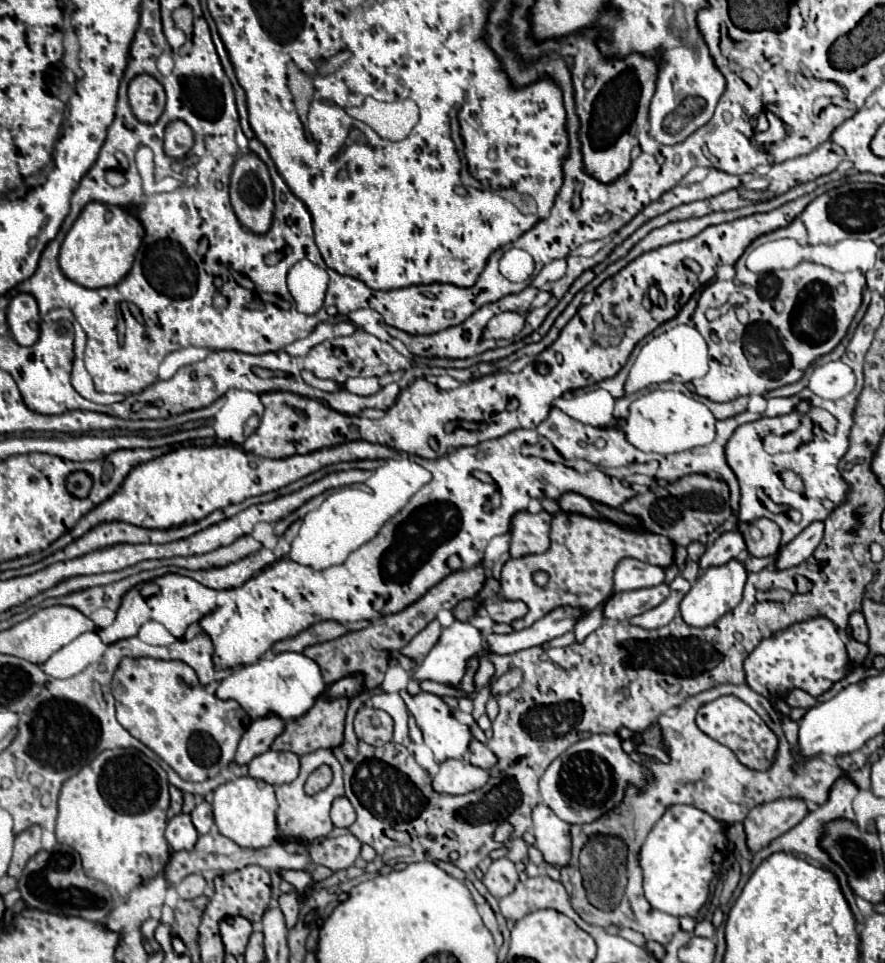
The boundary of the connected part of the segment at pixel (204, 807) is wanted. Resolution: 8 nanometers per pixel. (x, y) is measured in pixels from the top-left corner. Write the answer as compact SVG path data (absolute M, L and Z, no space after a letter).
M207 801L199 803L193 811L191 811L191 817L193 817L193 825L197 829L197 833L209 833L215 819L213 819L213 811L211 811L211 805Z

